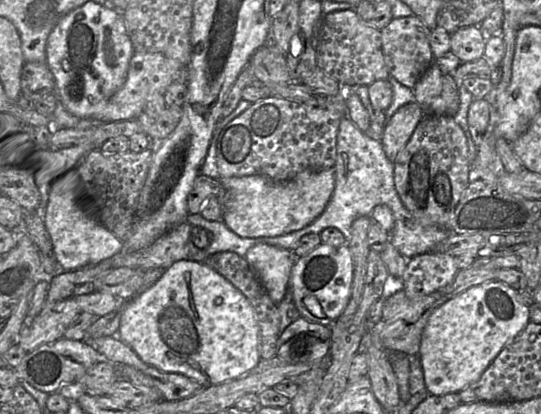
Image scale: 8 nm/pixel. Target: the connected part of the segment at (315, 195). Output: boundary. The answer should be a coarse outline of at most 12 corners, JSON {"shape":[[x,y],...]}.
{"shape":[[334,166],[277,181],[220,179],[241,237],[300,230],[325,210]]}

